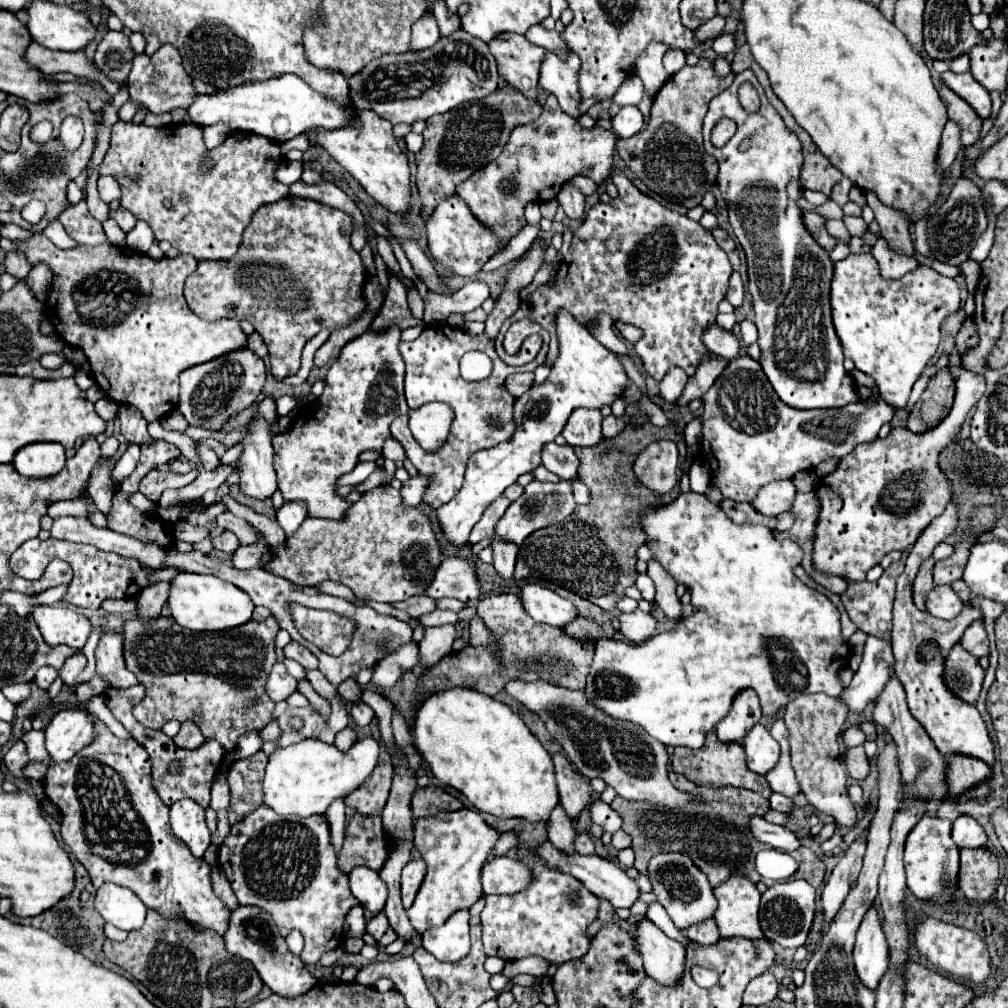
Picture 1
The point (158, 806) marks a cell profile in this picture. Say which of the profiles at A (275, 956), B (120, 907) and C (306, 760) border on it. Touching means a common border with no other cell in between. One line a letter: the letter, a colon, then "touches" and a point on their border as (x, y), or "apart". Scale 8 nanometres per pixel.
A: touches (228, 923)
B: touches (127, 888)
C: apart

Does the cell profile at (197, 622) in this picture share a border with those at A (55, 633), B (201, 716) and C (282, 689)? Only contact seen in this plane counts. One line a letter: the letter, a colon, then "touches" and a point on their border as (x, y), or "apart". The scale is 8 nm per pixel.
A: apart
B: touches (205, 631)
C: apart

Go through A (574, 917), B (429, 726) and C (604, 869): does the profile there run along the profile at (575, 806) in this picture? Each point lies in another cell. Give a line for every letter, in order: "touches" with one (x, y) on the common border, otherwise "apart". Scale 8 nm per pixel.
A: apart
B: touches (555, 777)
C: apart

